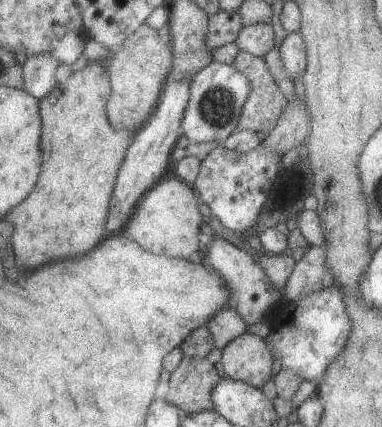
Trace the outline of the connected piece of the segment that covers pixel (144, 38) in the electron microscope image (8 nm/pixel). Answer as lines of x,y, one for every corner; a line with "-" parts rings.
143,23
137,33
129,37
120,49
116,49
106,63
113,87
109,115
113,117
113,126
119,131
131,129
137,134
143,130
143,125
155,115
167,81
172,76
175,65
174,47
170,40
161,38
158,30
149,23

